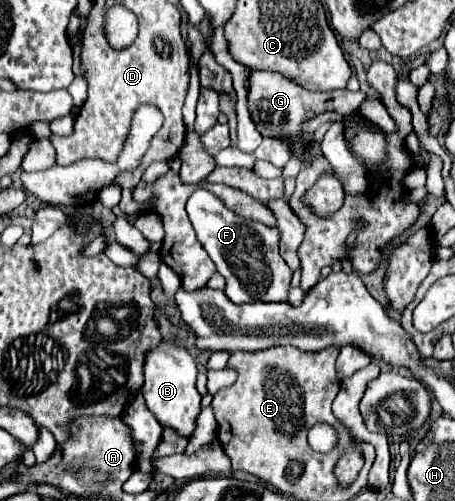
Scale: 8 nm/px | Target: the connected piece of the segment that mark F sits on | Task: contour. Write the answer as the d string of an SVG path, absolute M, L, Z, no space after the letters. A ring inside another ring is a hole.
M198 188L188 200L188 216L190 222L198 234L198 240L210 254L212 262L216 264L218 272L226 278L226 288L224 294L234 302L234 304L244 304L244 302L286 302L288 298L288 288L292 280L292 270L280 256L280 230L278 228L268 228L260 222L242 218L240 214L232 212L230 208L224 206L224 202L204 190ZM262 268L266 268L266 278L262 278ZM268 270L270 270L270 284L268 284Z

